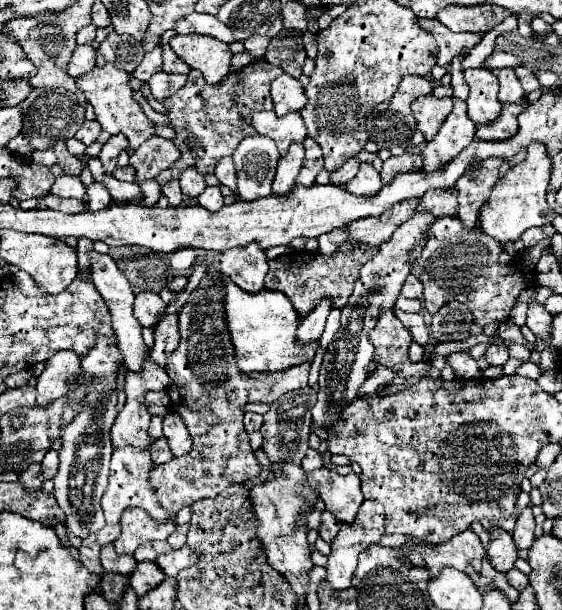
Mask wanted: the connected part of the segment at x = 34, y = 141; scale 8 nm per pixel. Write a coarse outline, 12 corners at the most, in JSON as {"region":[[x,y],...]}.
{"region":[[33,90],[21,134],[53,148],[85,122],[81,94]]}

